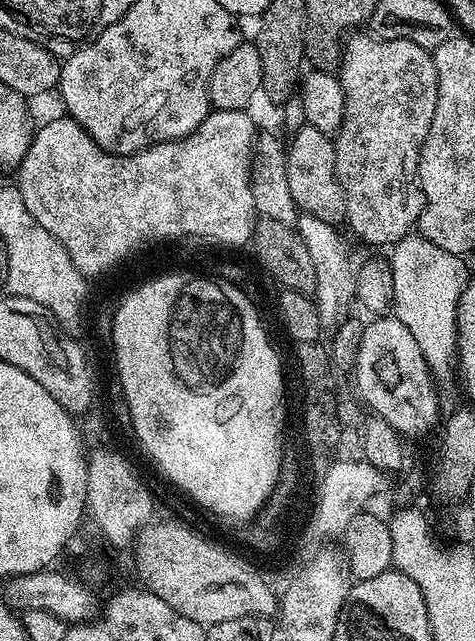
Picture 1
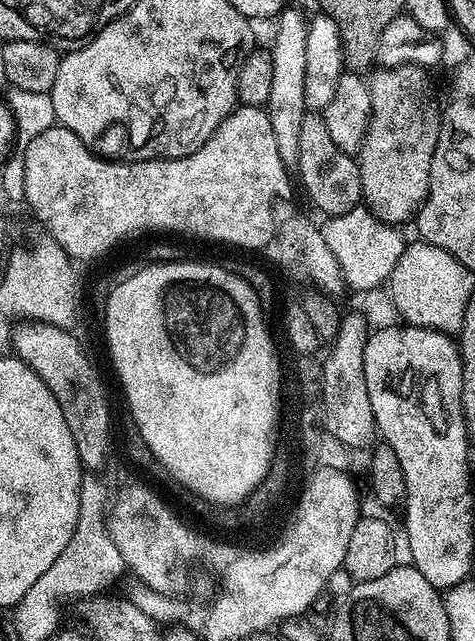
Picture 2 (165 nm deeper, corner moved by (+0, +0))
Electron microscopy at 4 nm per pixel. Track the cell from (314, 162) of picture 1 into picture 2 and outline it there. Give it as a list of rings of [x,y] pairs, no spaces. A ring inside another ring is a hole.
[[[316,110],[305,111],[302,130],[298,137],[298,166],[295,171],[300,175],[300,184],[312,204],[325,217],[346,214],[359,205],[362,200],[362,182],[359,163],[351,155],[338,148],[330,138],[321,113]]]

